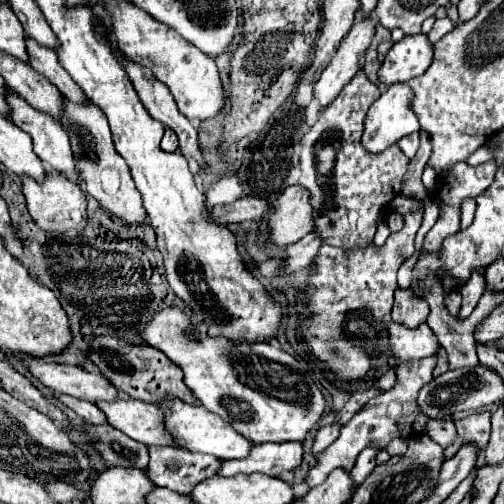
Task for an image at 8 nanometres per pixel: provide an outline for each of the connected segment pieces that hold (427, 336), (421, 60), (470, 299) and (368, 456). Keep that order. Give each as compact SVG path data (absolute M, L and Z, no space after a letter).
M397 322L389 324L389 346L395 358L399 360L421 360L433 356L439 350L439 340L427 324L407 330Z
M419 32L413 36L405 36L387 52L379 70L379 78L385 84L407 82L415 76L421 76L431 66L431 62L433 44L429 42L427 34Z
M473 270L469 280L459 290L461 296L463 296L463 306L459 310L459 318L467 318L473 312L475 304L479 302L479 298L483 296L485 290L487 290L487 282L483 282L483 272Z
M367 446L367 448L359 454L359 458L357 458L357 462L355 462L353 470L351 470L351 478L353 478L353 482L355 482L357 486L359 486L359 484L373 472L373 468L377 466L377 464L375 464L377 452L379 452L377 446Z

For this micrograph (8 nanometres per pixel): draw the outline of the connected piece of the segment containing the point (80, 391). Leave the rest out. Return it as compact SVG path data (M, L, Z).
M31 360L27 362L27 368L55 394L69 394L79 400L89 400L93 404L101 400L111 402L119 398L115 386L111 386L107 378L103 378L99 372L89 372L81 366Z

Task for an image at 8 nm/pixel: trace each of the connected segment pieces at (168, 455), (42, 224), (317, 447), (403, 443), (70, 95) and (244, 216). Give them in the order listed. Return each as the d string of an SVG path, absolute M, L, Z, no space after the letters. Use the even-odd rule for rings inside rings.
M149 446L149 456L151 456L149 466L147 466L149 478L151 478L157 486L175 490L175 492L179 492L179 494L191 494L191 490L193 490L199 482L203 482L205 478L217 476L219 466L223 464L221 458L211 458L209 454L195 454L195 452L179 450L179 448L173 448L173 446Z
M49 172L43 184L37 184L33 178L23 178L23 194L27 198L29 214L41 230L59 234L81 234L87 226L87 196L81 192L79 186L75 186L71 180L67 182L67 178L63 178L61 174Z
M331 422L327 426L321 426L317 436L315 436L315 444L313 444L313 454L317 452L323 452L337 436L339 436L339 430L341 430L341 424L339 422Z
M395 438L395 440L391 440L391 442L387 444L385 450L387 450L391 456L403 456L405 450L407 450L407 440L405 440L405 438Z
M27 38L27 52L29 52L31 68L37 70L39 74L43 74L51 84L55 84L67 100L71 100L75 104L89 104L89 98L83 94L83 90L77 86L77 82L67 74L67 70L63 70L57 54L53 50L39 46L35 40Z
M247 196L247 198L239 198L227 206L215 206L211 208L211 218L215 222L221 224L229 224L229 222L251 222L257 218L263 218L269 212L269 202L265 198L255 198L255 196Z

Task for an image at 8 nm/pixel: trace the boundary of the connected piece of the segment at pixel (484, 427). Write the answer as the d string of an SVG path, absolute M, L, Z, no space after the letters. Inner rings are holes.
M479 412L479 414L471 414L467 418L455 420L455 426L457 426L459 436L457 436L455 444L451 444L445 450L445 458L451 458L463 442L475 442L479 448L485 448L487 440L489 440L489 432L491 432L491 412Z

